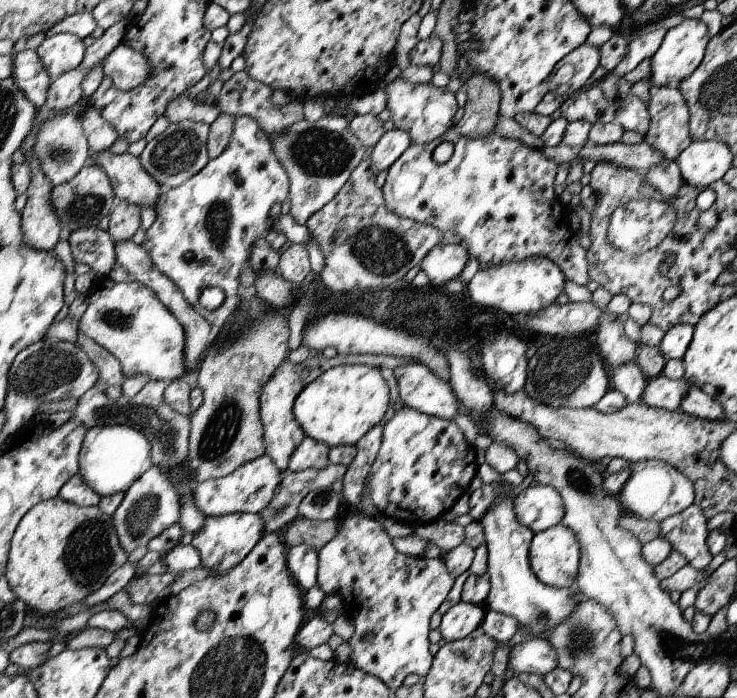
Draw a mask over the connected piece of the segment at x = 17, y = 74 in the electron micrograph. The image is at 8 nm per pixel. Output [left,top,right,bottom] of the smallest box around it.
[11,50,52,110]

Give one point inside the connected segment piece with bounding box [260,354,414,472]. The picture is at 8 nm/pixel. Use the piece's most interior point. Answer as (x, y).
(283, 435)

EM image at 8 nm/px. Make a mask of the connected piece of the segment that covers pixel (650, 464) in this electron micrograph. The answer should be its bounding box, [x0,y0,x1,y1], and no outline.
[617,460,696,522]

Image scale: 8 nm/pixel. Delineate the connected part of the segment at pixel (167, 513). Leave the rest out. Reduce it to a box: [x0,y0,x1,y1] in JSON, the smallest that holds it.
[113,466,180,554]

